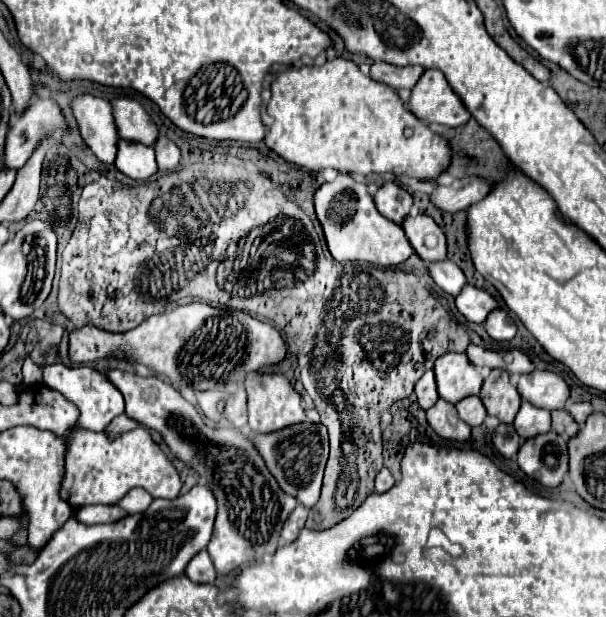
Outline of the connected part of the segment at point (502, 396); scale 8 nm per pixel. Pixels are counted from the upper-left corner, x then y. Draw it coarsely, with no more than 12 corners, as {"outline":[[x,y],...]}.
{"outline":[[492,370],[480,390],[490,416],[512,424],[520,394],[504,370]]}

